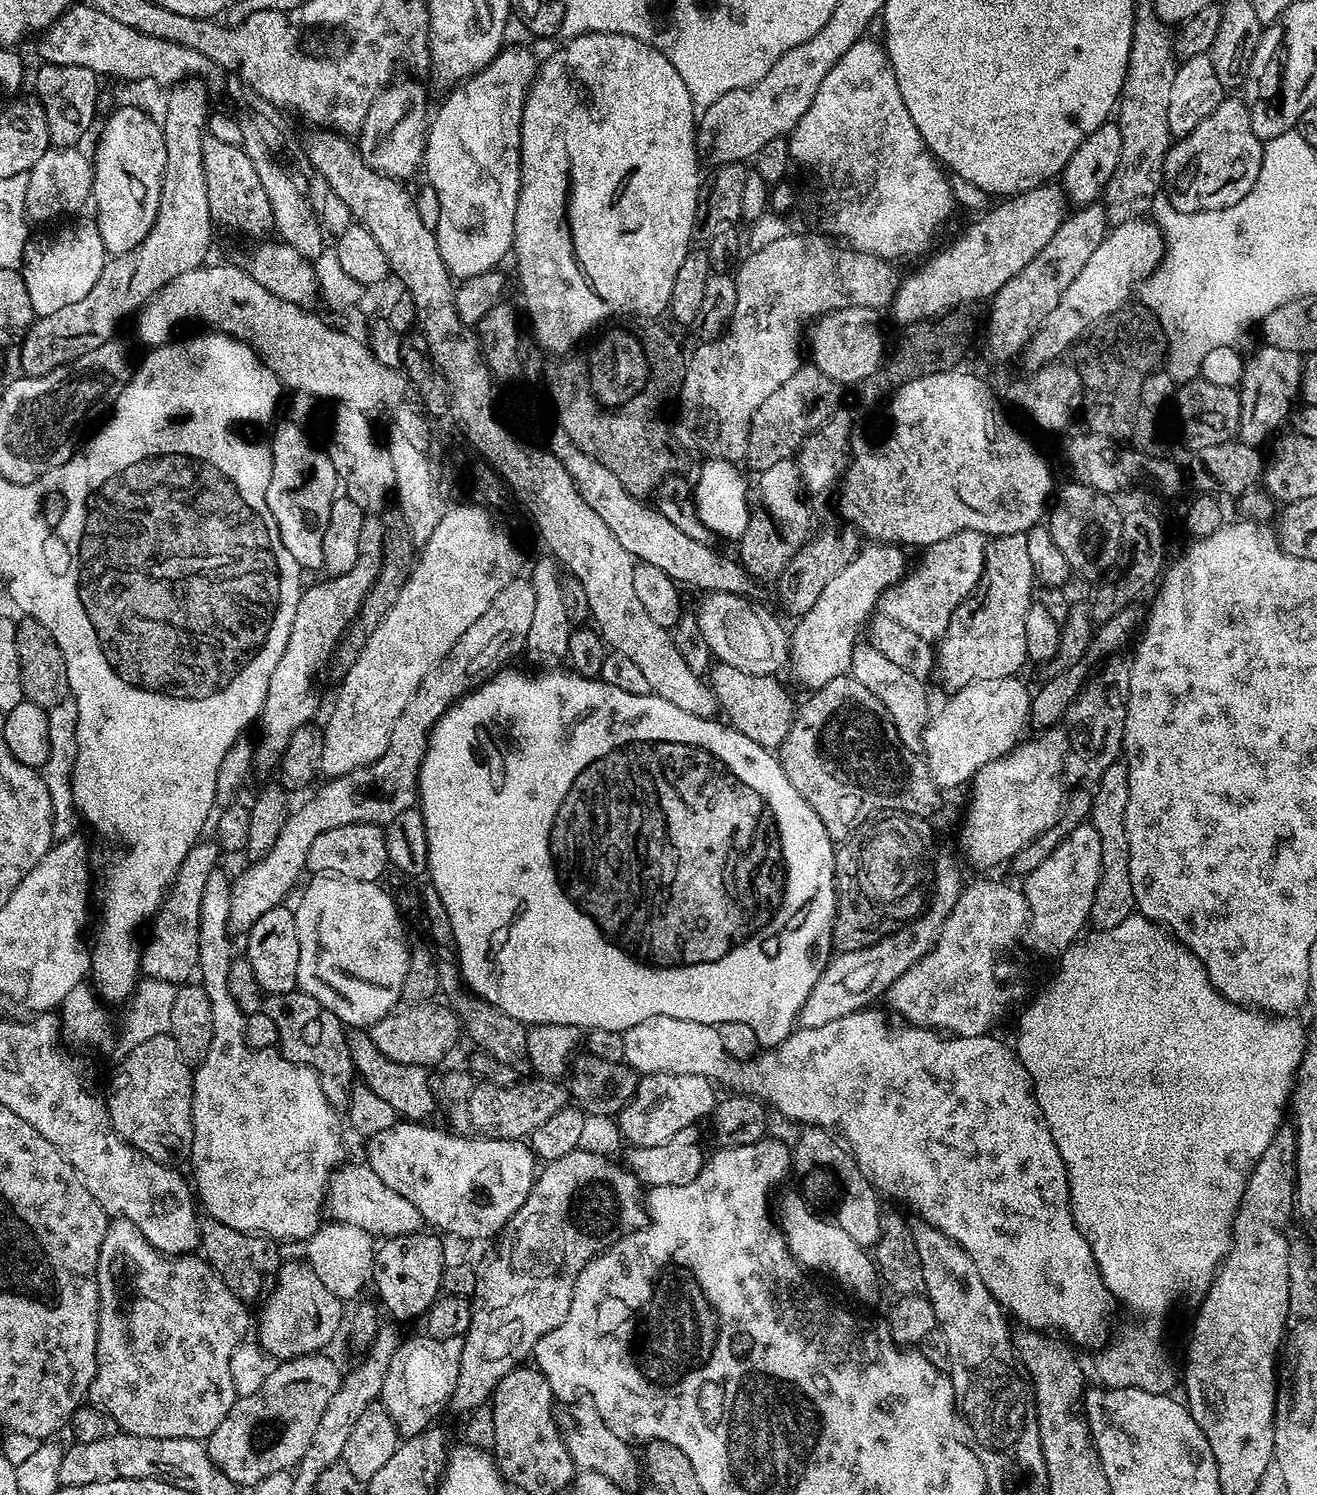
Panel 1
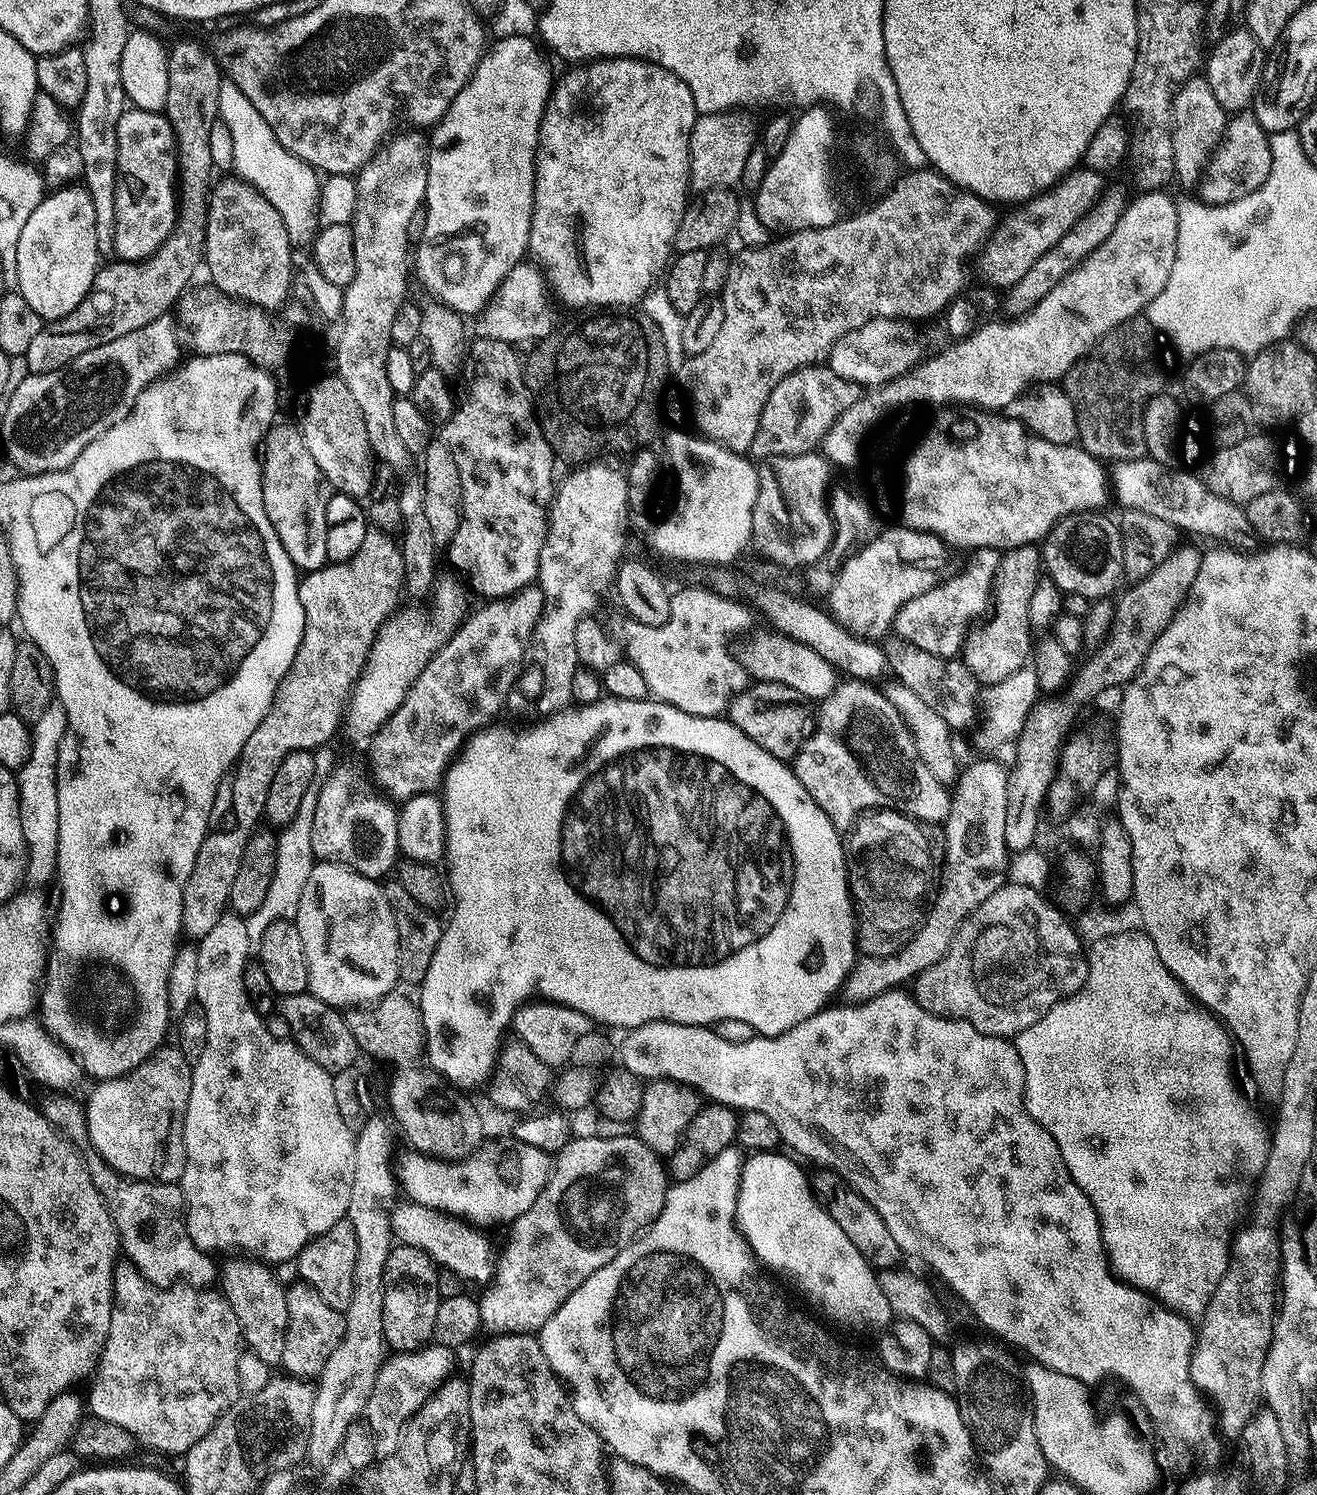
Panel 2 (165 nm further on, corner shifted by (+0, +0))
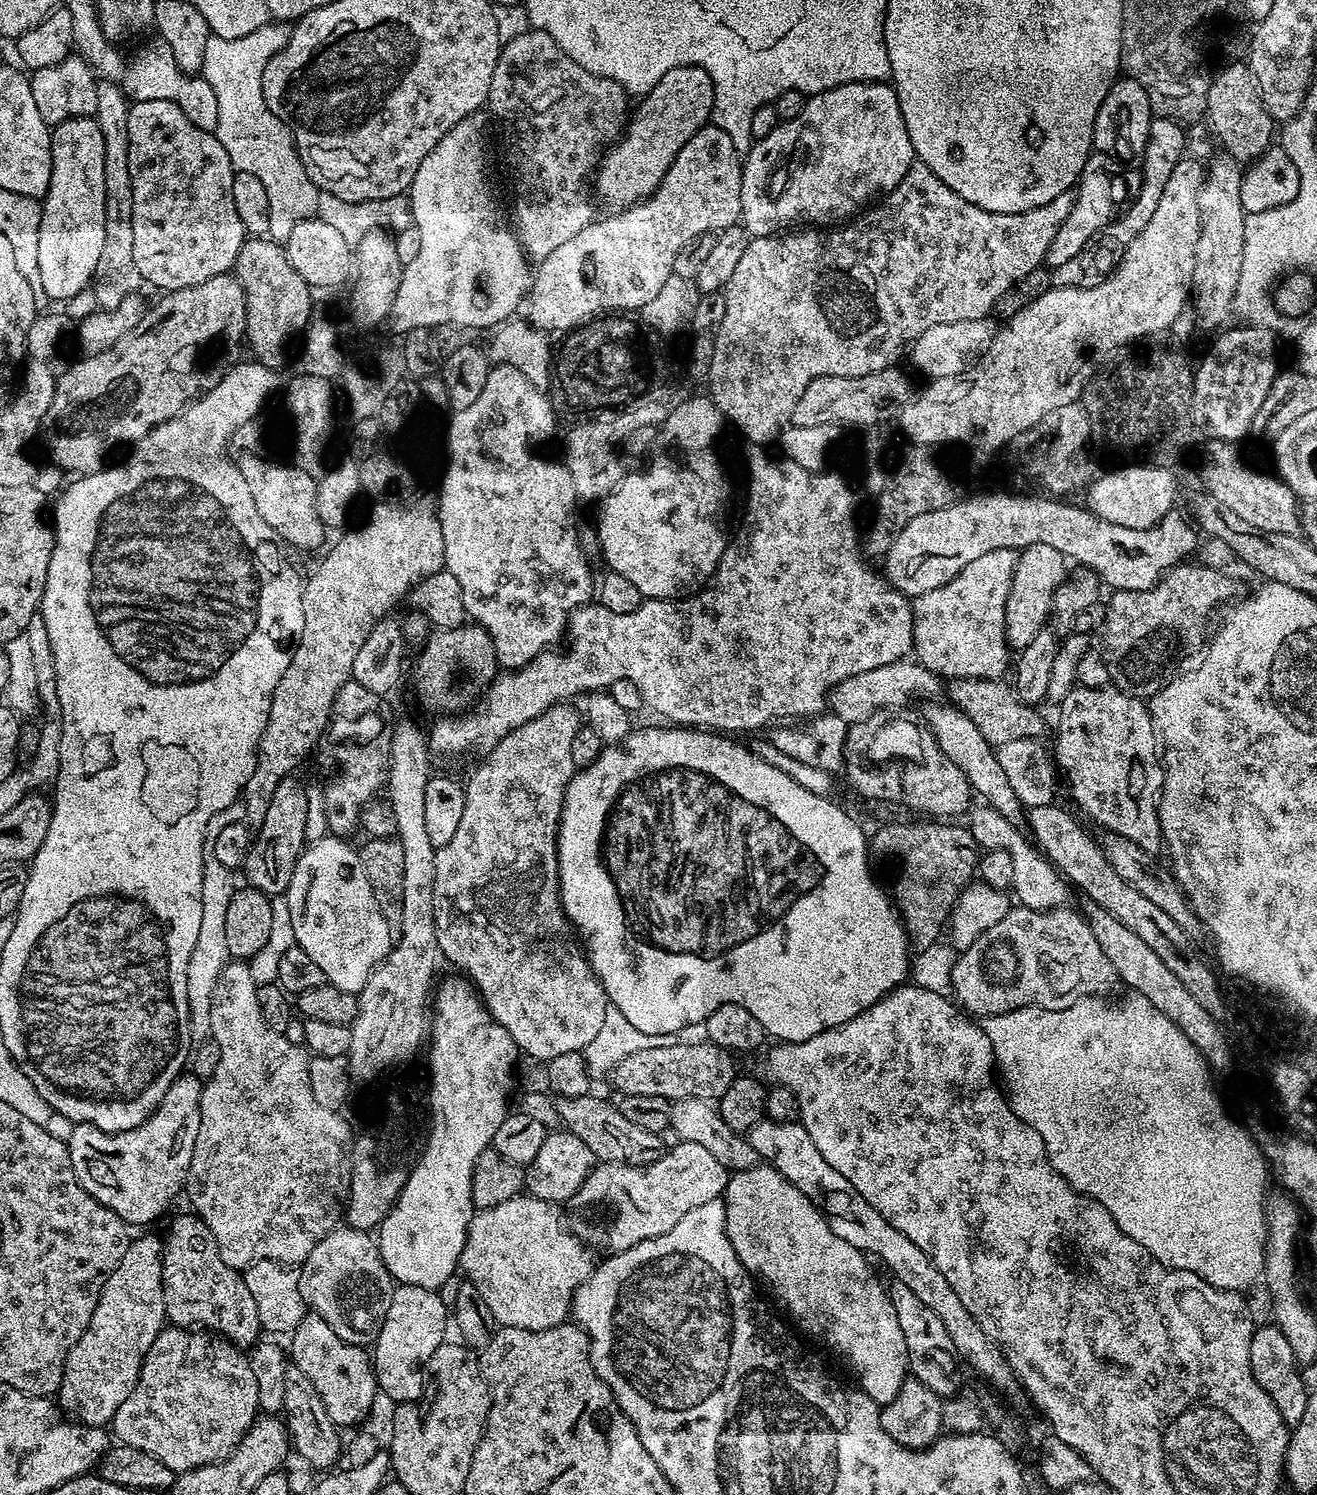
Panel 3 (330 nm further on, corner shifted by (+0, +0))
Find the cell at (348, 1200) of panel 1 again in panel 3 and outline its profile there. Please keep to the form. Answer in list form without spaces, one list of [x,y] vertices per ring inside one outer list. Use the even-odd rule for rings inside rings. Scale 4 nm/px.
[[[521,1194],[473,1215],[460,1268],[486,1298],[497,1325],[546,1330],[569,1319],[574,1294],[592,1273],[594,1252],[566,1227],[560,1211],[557,1205]]]

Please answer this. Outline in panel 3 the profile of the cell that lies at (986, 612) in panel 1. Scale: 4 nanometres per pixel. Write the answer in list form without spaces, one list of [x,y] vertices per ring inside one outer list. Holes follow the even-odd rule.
[[[1035,544],[1019,553],[1016,577],[1012,579],[1010,586],[1006,614],[1009,649],[1019,650],[1030,646],[1030,642],[1034,642],[1034,634],[1041,632],[1049,623],[1054,590],[1066,578],[1064,564],[1066,565],[1065,556],[1054,550],[1054,546]]]

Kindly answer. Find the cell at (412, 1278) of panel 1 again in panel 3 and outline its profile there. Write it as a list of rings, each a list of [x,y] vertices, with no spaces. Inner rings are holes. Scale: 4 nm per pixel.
[[[396,1284],[392,1290],[390,1306],[374,1341],[374,1367],[379,1391],[383,1395],[385,1392],[392,1402],[419,1401],[426,1392],[425,1368],[428,1359],[440,1344],[445,1343],[444,1331],[447,1328],[449,1331],[450,1309],[442,1302],[439,1291],[410,1284]]]

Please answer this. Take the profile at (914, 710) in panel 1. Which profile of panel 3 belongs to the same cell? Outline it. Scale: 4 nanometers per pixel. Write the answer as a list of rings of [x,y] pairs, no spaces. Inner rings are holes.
[[[987,806],[973,807],[966,820],[966,827],[972,833],[977,845],[981,849],[993,852],[994,850],[1006,850],[1010,854],[1010,862],[1014,862],[1014,878],[1011,891],[1021,905],[1033,908],[1039,912],[1050,912],[1054,908],[1065,907],[1069,903],[1069,885],[1064,878],[1052,867],[1049,860],[1045,859],[1040,850],[1025,836],[1020,836],[1020,828],[1011,824],[998,810]],[[976,808],[976,809],[975,809]],[[972,816],[972,817],[971,817]]]

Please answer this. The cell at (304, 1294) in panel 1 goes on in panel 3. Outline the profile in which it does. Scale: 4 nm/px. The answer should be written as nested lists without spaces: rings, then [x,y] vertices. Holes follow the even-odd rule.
[[[309,1311],[301,1317],[295,1328],[292,1329],[290,1339],[292,1339],[291,1363],[298,1370],[302,1370],[302,1374],[306,1374],[306,1378],[310,1378],[314,1390],[318,1390],[318,1398],[322,1398],[322,1406],[326,1406],[326,1414],[330,1414],[330,1418],[337,1426],[344,1426],[344,1424],[363,1425],[360,1423],[371,1414],[372,1403],[375,1402],[376,1396],[378,1397],[376,1370],[369,1353],[367,1356],[364,1353],[365,1349],[359,1344],[351,1344],[338,1338],[338,1334],[334,1334],[334,1330],[330,1330],[330,1326],[326,1326],[326,1322],[314,1311]]]

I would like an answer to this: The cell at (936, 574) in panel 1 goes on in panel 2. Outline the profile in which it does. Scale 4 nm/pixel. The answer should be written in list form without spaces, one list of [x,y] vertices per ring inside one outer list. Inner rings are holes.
[[[999,548],[975,549],[957,576],[949,575],[938,586],[926,590],[926,594],[910,598],[910,602],[898,610],[894,621],[895,635],[906,642],[914,642],[914,646],[927,650],[929,654],[938,654],[942,658],[959,657],[969,628],[989,611],[992,583],[1001,555]]]

